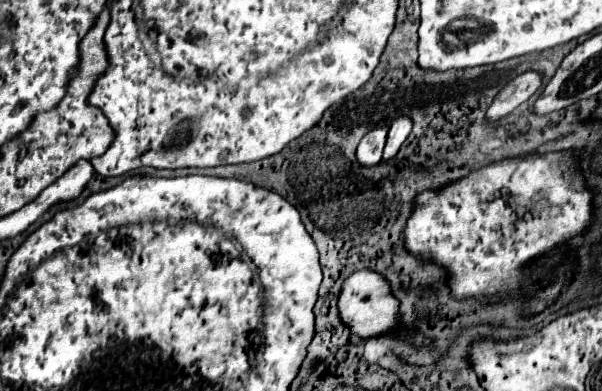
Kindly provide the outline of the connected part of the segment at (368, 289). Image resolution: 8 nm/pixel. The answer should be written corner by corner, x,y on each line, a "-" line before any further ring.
368,268
358,270
346,278
340,292
340,300
338,300
338,310
340,310
342,322
358,336
378,334
400,322
398,300
390,294
390,284
384,278
380,278
380,274

